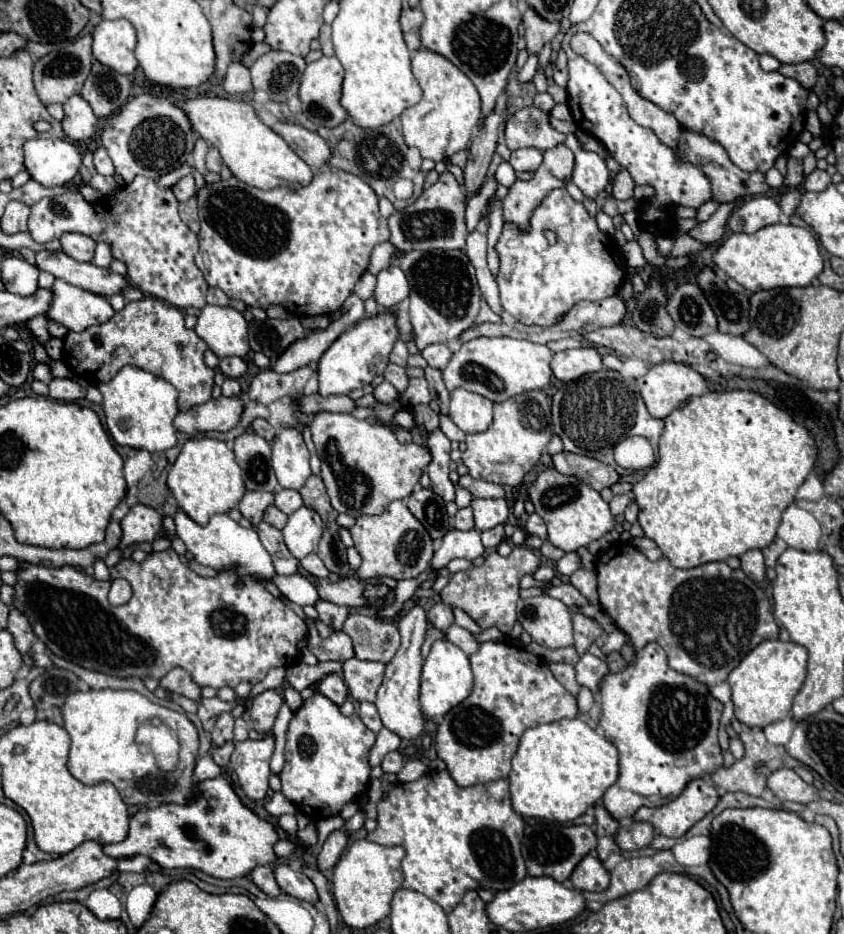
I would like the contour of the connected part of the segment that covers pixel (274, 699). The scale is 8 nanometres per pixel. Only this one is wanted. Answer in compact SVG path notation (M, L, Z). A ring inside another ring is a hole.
M263 691L261 695L257 695L249 709L251 729L261 733L269 731L275 723L275 717L281 705L283 705L283 697L277 691Z

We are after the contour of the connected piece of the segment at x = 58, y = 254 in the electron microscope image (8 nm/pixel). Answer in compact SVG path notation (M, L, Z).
M41 251L37 253L37 267L49 271L57 279L63 279L79 289L91 291L101 297L111 297L129 287L129 281L123 275L101 269L93 263L81 263L63 251Z

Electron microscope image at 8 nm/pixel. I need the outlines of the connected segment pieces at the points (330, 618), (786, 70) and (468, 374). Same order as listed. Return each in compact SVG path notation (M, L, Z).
M319 601L315 605L317 613L319 613L319 619L323 623L327 623L333 631L339 631L345 623L345 619L351 615L351 609L349 607L339 607L339 605L331 605L329 601Z
M797 63L797 65L781 65L779 73L799 81L805 89L813 89L817 81L817 71L811 63Z
M479 337L479 339L463 343L459 351L453 353L453 359L443 371L443 381L449 391L463 387L471 393L483 395L485 399L493 403L501 403L515 395L547 387L553 377L553 371L549 365L551 357L553 357L553 351L547 345L519 341L511 337L491 337L491 339Z

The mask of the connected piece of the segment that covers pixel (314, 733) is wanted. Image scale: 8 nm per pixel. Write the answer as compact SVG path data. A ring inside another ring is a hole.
M315 693L311 699L303 701L303 705L293 713L293 719L287 729L287 747L285 747L285 767L279 775L281 779L281 793L295 805L297 811L301 811L309 819L329 819L339 815L339 811L353 801L359 801L363 793L369 789L369 751L375 745L373 731L363 725L357 713L343 715L339 707L333 701L327 701L321 693Z

